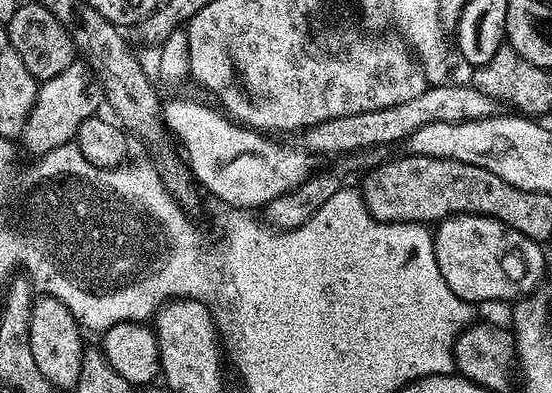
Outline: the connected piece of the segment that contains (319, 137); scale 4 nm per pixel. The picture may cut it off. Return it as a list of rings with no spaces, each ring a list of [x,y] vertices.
[[[429,85],[422,92],[422,96],[414,96],[414,100],[406,100],[406,104],[394,104],[390,108],[354,112],[350,116],[334,116],[330,120],[322,120],[318,125],[307,127],[303,131],[303,149],[313,156],[356,154],[359,150],[372,150],[375,146],[392,146],[395,142],[403,143],[415,130],[422,128],[422,124],[469,122],[491,118],[497,113],[497,103],[482,92],[478,92],[472,85],[450,85]]]

